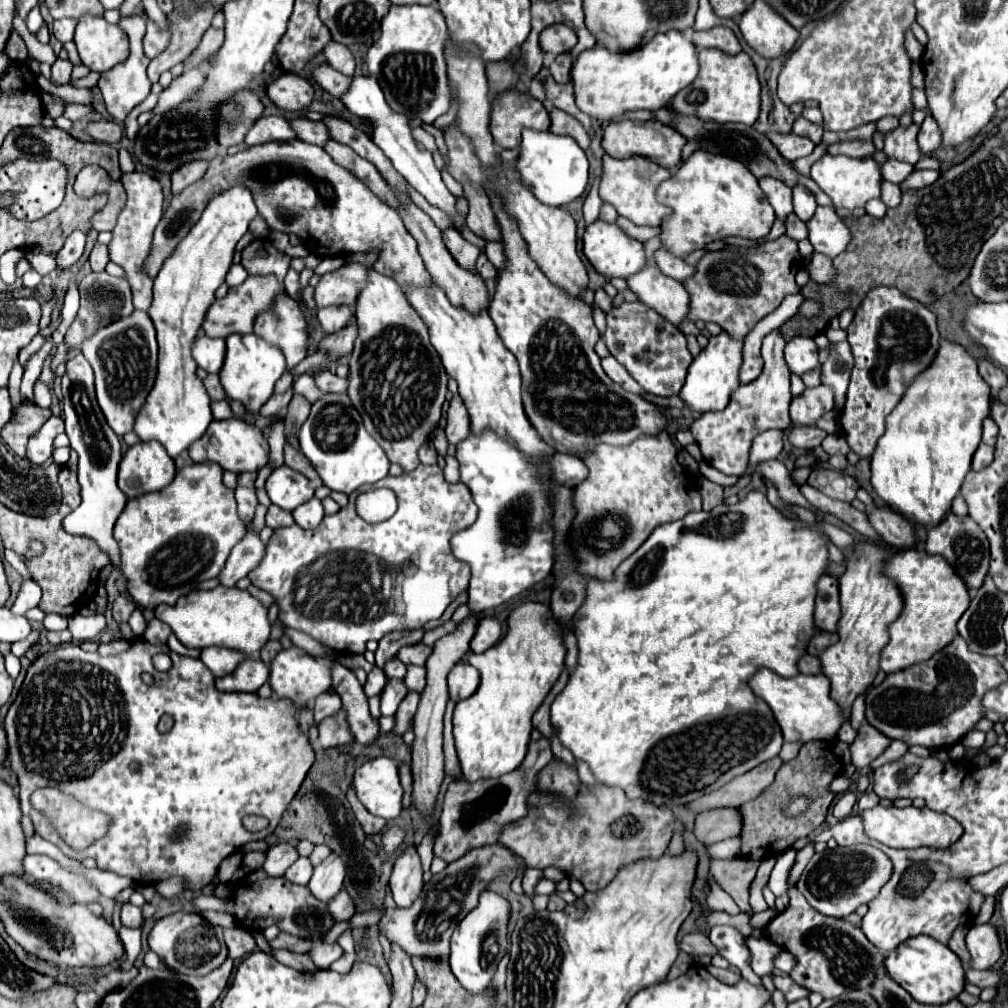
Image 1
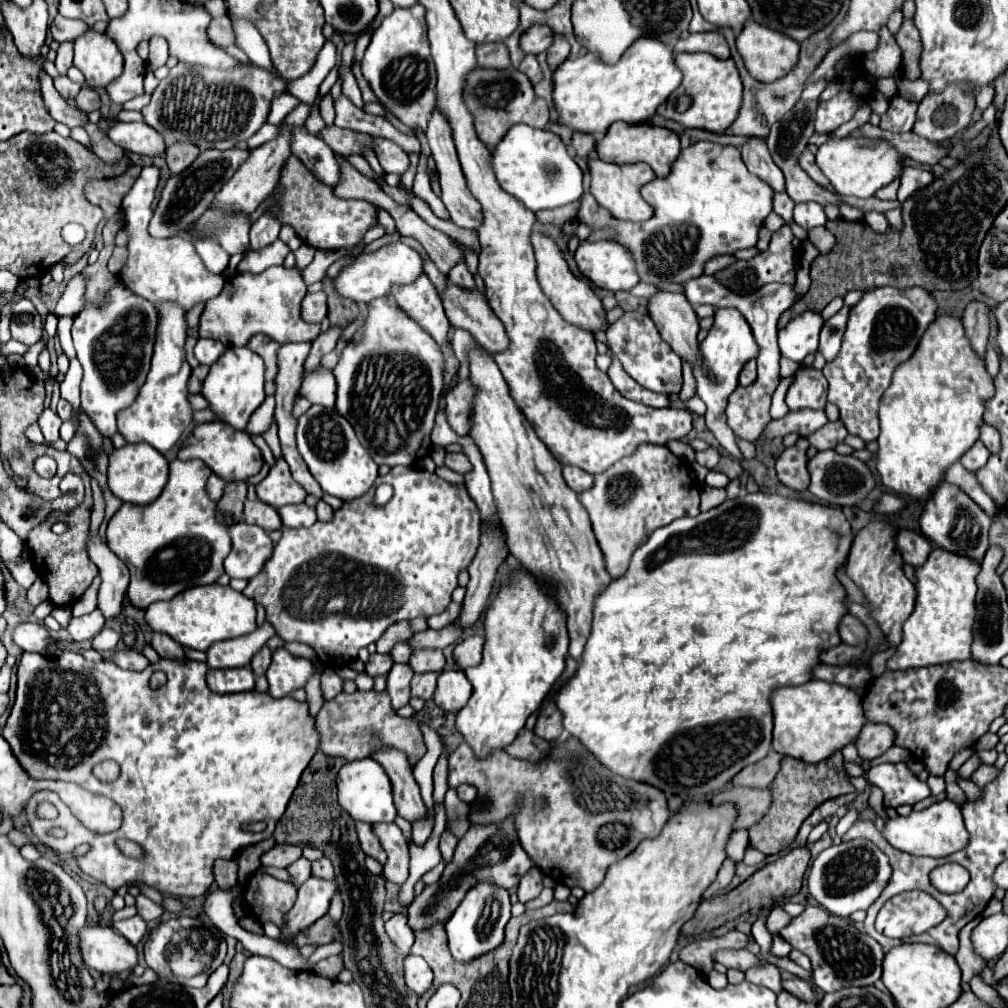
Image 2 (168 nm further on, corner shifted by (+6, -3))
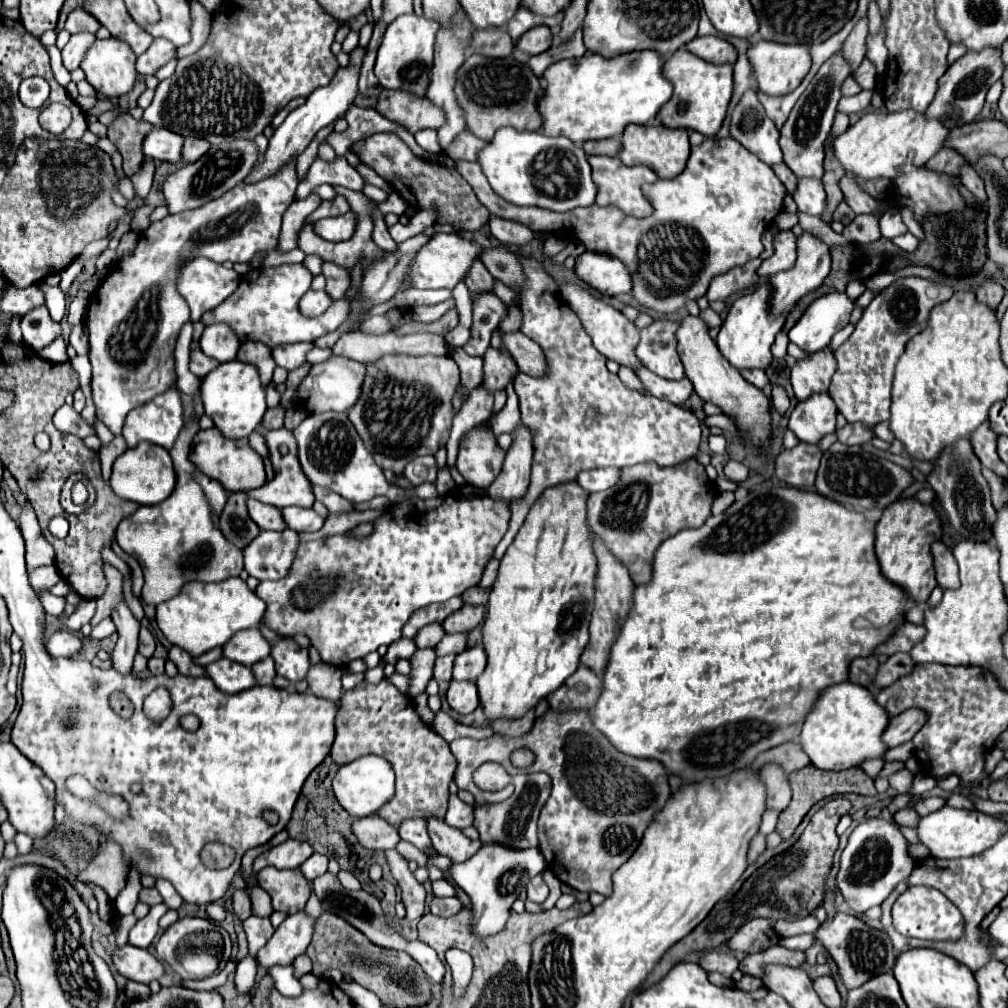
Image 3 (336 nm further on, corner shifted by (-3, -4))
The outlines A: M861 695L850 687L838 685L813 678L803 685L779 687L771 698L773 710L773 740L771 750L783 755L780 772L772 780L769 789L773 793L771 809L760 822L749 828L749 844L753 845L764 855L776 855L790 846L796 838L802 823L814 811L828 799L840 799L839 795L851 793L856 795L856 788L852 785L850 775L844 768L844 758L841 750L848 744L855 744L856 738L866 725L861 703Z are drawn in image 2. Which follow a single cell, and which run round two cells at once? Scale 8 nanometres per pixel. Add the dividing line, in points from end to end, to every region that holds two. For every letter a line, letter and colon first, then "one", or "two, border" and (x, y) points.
A: two, border (840, 751), (836, 750), (827, 758), (814, 763), (788, 755), (783, 756)

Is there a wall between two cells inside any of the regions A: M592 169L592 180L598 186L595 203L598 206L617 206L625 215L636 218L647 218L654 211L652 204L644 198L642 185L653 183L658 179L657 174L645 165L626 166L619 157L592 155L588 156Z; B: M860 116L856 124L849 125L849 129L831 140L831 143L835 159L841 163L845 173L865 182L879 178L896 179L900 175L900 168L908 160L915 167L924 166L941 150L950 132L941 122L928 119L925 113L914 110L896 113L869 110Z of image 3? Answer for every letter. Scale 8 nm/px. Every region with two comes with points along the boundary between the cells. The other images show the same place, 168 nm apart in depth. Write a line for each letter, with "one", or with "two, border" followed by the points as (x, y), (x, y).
A: one
B: one

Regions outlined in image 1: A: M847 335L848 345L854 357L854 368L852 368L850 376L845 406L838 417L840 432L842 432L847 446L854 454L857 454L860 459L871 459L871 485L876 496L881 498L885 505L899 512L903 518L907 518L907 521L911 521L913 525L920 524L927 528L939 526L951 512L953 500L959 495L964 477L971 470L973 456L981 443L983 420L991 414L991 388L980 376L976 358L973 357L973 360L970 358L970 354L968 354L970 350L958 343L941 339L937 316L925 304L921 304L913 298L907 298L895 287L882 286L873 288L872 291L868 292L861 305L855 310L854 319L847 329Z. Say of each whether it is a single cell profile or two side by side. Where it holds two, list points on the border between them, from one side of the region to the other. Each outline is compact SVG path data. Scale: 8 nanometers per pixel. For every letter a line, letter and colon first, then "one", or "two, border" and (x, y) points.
A: two, border (941, 339), (933, 362), (909, 384), (885, 418), (885, 429), (877, 440), (871, 458)

